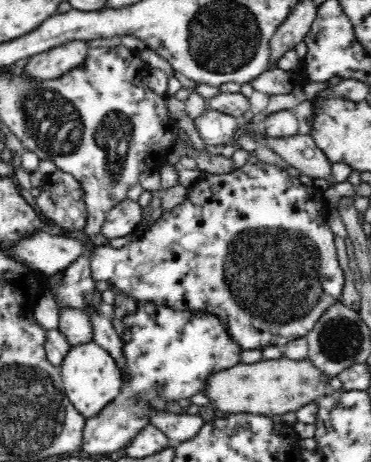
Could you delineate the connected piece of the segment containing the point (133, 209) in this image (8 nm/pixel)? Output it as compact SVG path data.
M127 198L117 204L112 210L106 212L100 232L107 243L113 238L120 238L134 232L138 223L142 220L142 207L138 202L132 202Z

